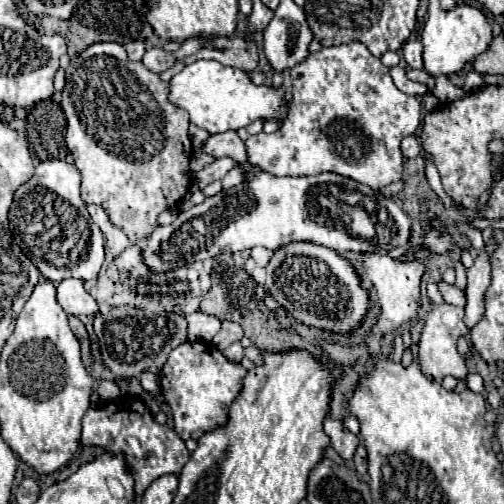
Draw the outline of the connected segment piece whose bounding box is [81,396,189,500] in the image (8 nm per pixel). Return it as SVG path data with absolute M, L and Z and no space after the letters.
M121 396L115 402L103 402L97 408L89 408L83 418L81 446L99 446L109 454L123 454L127 458L127 470L135 478L135 498L139 500L147 486L163 474L181 474L181 468L189 460L185 442L165 424L157 424L149 408L141 398Z

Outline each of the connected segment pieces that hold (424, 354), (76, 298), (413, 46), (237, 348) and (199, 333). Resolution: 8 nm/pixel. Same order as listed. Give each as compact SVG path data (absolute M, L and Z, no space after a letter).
M451 304L433 306L433 310L427 314L425 326L421 330L421 340L419 340L419 366L421 366L423 374L427 374L429 378L433 378L437 382L441 382L445 376L463 380L467 376L465 358L457 354L455 342L459 336L463 336L467 332L469 332L469 328L463 322L463 308L451 306Z
M65 278L57 286L57 302L67 314L73 316L95 316L97 312L97 302L83 288L83 280L75 278Z
M407 40L405 46L403 46L403 58L405 62L411 66L411 68L423 68L423 60L421 60L421 52L423 52L423 46L419 40Z
M235 342L235 344L231 344L225 352L223 352L223 356L229 360L229 362L241 362L243 360L243 346L239 344L239 342Z
M193 312L185 316L189 328L187 328L187 338L191 342L211 342L213 336L219 332L221 322L213 316L207 316L203 312Z

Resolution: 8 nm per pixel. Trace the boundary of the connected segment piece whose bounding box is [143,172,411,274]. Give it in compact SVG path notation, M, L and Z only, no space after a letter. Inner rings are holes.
M261 172L261 174L257 174L247 186L237 186L237 188L233 188L233 190L225 190L225 194L221 192L221 194L217 194L217 196L211 196L211 198L207 198L203 204L193 206L191 210L179 212L177 218L173 220L173 224L169 224L169 226L159 226L159 228L147 238L147 246L143 248L143 262L145 262L145 266L147 266L153 274L163 274L163 272L169 272L169 270L183 268L183 266L189 264L189 262L199 262L199 260L205 260L205 258L219 256L221 252L227 252L227 250L239 252L239 250L251 250L251 248L255 248L255 246L265 246L265 248L269 248L269 250L277 250L279 246L289 244L289 242L295 242L295 240L315 242L315 244L327 246L327 248L331 248L331 250L335 250L335 252L355 252L355 254L361 254L361 252L377 252L377 254L389 254L393 248L405 246L405 244L409 242L409 236L411 236L411 218L409 218L391 198L385 198L385 196L381 196L379 192L373 192L369 186L363 186L363 184L359 184L359 182L353 182L351 178L343 178L343 176L331 174L331 172L323 172L323 174L317 174L317 176L277 178L277 176L271 176L271 174L267 174L267 172ZM327 204L329 204L329 206L337 206L337 208L333 208L333 210L335 210L335 216L333 216L335 221L327 219ZM353 208L363 208L363 210L367 212L367 218L371 220L371 226L375 228L375 234L373 234L369 240L365 240L365 238L355 238L355 234L359 234L359 232L357 232L357 230L351 230L351 214L353 214Z

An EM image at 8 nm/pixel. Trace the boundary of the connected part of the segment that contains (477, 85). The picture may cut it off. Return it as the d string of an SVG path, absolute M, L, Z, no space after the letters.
M469 72L467 78L465 78L465 86L463 86L463 90L465 90L465 92L475 92L475 90L481 90L483 86L485 86L483 76L481 76L479 72Z

